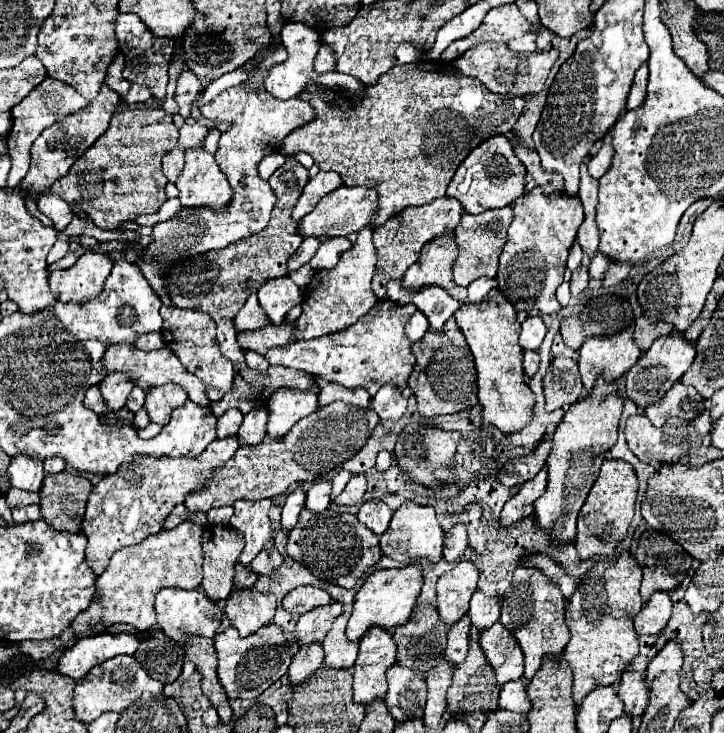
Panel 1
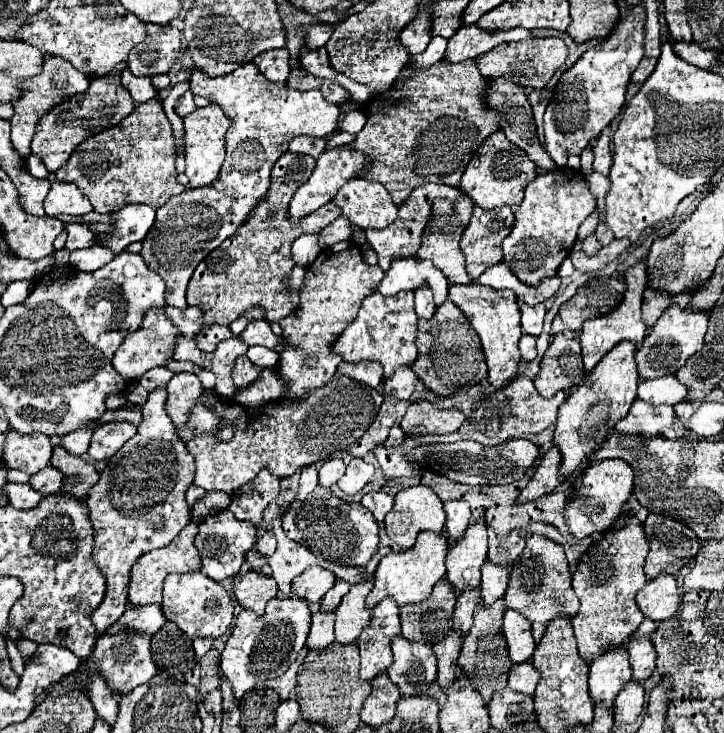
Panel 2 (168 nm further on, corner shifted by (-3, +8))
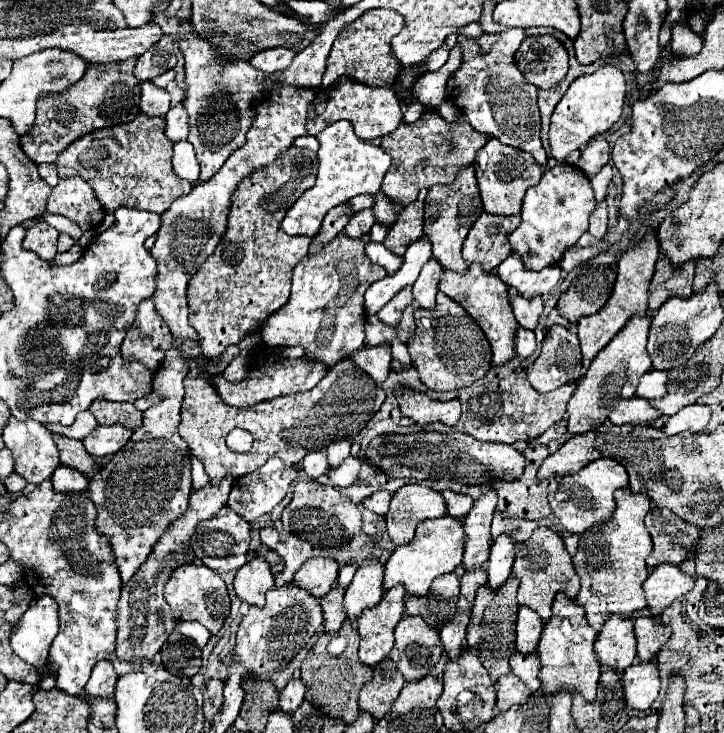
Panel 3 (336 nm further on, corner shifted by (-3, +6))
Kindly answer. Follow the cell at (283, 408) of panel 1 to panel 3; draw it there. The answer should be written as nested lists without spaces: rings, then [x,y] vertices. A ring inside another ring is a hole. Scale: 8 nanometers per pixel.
[[[343,232],[337,234],[317,254],[307,254],[293,268],[289,302],[265,320],[261,328],[263,342],[303,346],[307,360],[317,360],[327,366],[341,362],[363,346],[367,320],[363,294],[385,274],[385,268],[373,264],[365,254],[365,242],[361,238],[349,238]]]

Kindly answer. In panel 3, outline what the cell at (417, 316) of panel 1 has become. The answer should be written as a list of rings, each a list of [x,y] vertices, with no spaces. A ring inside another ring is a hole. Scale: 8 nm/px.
[[[431,258],[423,266],[417,282],[413,284],[413,296],[415,296],[415,302],[419,304],[419,308],[433,308],[441,274],[443,274],[443,266],[435,258]]]

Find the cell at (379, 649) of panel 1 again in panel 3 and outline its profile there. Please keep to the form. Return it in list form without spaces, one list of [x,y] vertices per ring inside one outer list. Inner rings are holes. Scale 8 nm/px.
[[[397,584],[389,588],[381,602],[373,608],[361,612],[357,620],[357,630],[361,634],[359,658],[367,666],[375,666],[393,648],[393,630],[405,612],[405,588]]]

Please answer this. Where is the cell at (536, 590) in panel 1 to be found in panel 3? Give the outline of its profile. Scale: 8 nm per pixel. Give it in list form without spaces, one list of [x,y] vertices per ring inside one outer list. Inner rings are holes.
[[[545,526],[537,528],[527,542],[517,544],[513,574],[521,580],[519,592],[517,592],[519,604],[533,608],[541,616],[543,622],[547,622],[551,616],[551,602],[557,592],[565,592],[565,594],[569,594],[569,598],[575,598],[579,592],[579,576],[575,574],[571,556],[565,550],[561,536]]]

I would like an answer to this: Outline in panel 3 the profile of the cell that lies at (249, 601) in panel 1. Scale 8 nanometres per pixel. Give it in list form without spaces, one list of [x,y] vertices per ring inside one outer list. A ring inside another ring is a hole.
[[[253,558],[251,562],[237,570],[233,586],[237,596],[247,604],[253,606],[265,604],[265,592],[275,586],[271,566],[263,558]]]

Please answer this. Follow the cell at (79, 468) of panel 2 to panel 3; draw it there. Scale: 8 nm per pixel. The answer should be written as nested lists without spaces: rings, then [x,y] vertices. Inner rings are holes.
[[[55,434],[53,440],[55,440],[55,444],[61,452],[61,464],[63,466],[71,466],[71,468],[75,468],[83,474],[89,474],[95,468],[95,462],[87,454],[81,440],[73,440],[73,438],[67,438],[67,436],[61,436],[61,434]]]

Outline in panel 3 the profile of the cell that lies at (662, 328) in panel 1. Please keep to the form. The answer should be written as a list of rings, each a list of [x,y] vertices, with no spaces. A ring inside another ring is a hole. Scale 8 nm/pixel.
[[[665,254],[657,260],[657,272],[651,280],[649,308],[655,312],[669,296],[689,296],[693,292],[695,260],[673,266]]]

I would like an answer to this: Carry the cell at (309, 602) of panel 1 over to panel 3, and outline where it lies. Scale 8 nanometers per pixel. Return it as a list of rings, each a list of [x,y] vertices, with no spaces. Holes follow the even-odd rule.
[[[311,558],[295,572],[295,582],[321,598],[337,582],[337,574],[339,564],[333,558]]]

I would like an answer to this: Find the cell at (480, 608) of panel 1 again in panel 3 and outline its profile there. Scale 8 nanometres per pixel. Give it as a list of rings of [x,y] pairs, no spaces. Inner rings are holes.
[[[501,534],[493,540],[491,544],[491,554],[487,562],[487,572],[489,572],[489,588],[499,588],[511,574],[515,560],[515,542],[511,536]]]

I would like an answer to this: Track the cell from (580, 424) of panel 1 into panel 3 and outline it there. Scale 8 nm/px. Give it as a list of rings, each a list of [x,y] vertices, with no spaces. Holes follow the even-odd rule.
[[[633,316],[625,328],[601,350],[585,376],[579,380],[577,390],[573,392],[569,406],[567,406],[567,416],[569,416],[569,426],[567,430],[571,434],[585,434],[595,428],[595,424],[603,424],[609,416],[609,408],[613,408],[615,400],[619,398],[629,398],[635,394],[639,378],[651,370],[651,360],[647,354],[647,334],[651,326],[651,316]]]

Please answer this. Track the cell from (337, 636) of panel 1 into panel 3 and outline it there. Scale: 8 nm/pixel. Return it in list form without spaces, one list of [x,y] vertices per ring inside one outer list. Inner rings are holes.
[[[365,560],[355,572],[353,582],[345,590],[343,604],[347,610],[347,620],[357,622],[357,616],[365,608],[377,606],[383,594],[383,564],[379,560]]]

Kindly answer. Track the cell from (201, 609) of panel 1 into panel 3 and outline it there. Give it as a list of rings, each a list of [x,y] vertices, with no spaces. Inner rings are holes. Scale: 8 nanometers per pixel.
[[[185,564],[179,566],[169,582],[165,584],[165,600],[169,602],[173,616],[177,620],[197,620],[201,622],[211,634],[217,634],[223,626],[223,618],[229,616],[229,592],[221,576],[203,566],[203,564]]]

